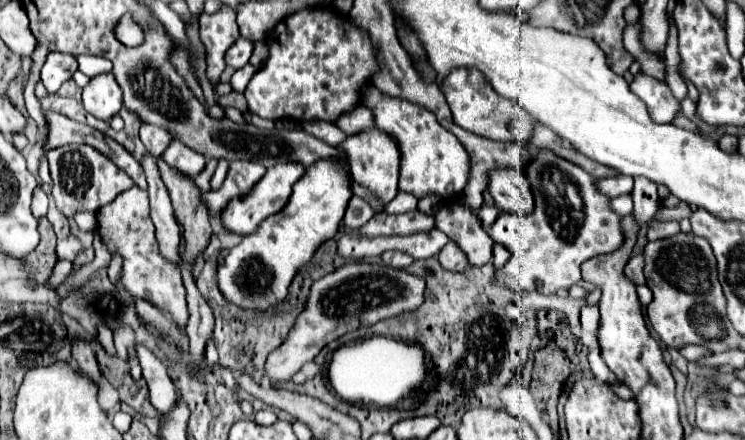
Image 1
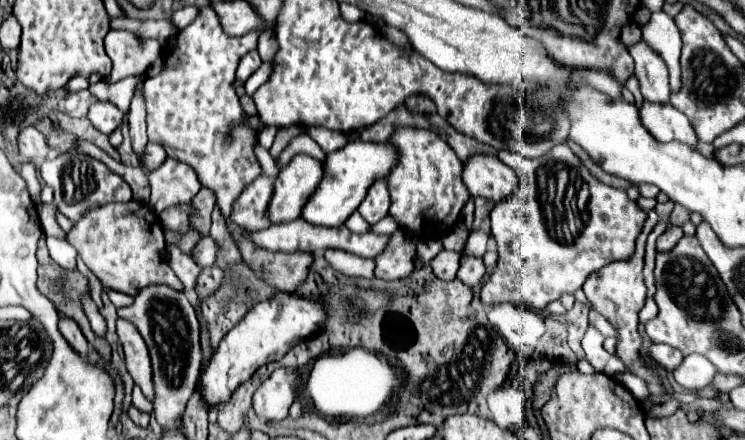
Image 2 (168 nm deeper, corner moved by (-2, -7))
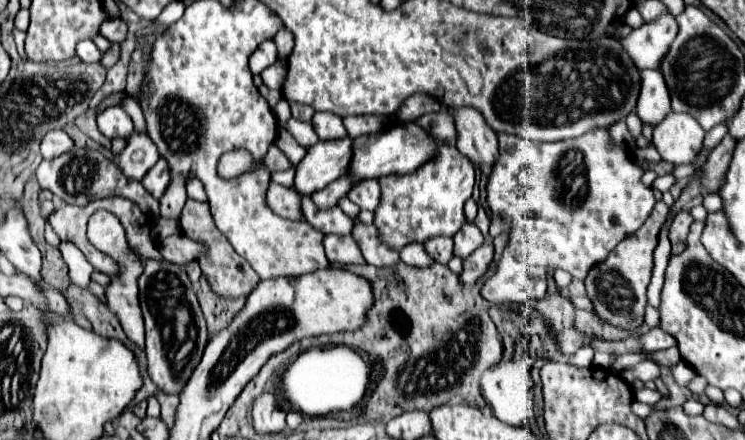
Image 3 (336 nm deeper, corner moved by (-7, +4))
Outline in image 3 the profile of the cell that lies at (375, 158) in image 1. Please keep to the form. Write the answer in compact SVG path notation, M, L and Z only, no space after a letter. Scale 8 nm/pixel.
M363 179L363 181L357 181L347 197L359 205L361 209L369 209L369 211L375 211L377 205L379 205L379 197L381 197L381 189L379 189L379 183L377 179Z

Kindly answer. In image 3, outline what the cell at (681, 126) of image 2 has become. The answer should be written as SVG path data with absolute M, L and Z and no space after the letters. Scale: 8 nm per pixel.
M669 113L663 123L653 129L653 145L671 165L693 163L703 149L705 131L691 115Z

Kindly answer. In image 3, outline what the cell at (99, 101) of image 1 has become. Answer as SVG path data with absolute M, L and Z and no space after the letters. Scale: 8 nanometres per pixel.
M111 107L103 113L99 113L97 115L97 127L107 139L115 139L115 137L127 139L133 133L133 121L123 111L123 107Z

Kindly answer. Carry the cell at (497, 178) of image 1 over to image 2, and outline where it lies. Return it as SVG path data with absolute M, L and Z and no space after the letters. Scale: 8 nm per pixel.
M472 156L464 162L464 184L468 192L476 198L486 198L498 204L504 196L512 196L516 192L516 174L498 156Z

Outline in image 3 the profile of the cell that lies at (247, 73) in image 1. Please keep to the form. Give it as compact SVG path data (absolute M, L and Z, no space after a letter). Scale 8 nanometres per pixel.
M277 61L275 65L267 67L261 73L261 77L263 77L263 83L269 89L281 89L281 85L285 83L285 73L287 73L287 63L285 61Z

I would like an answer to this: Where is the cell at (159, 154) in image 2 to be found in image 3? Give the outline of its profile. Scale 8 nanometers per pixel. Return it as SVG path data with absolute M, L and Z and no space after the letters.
M133 133L125 145L125 149L115 157L115 165L121 173L133 181L141 181L145 173L157 163L159 153L155 143L149 139L147 133Z

